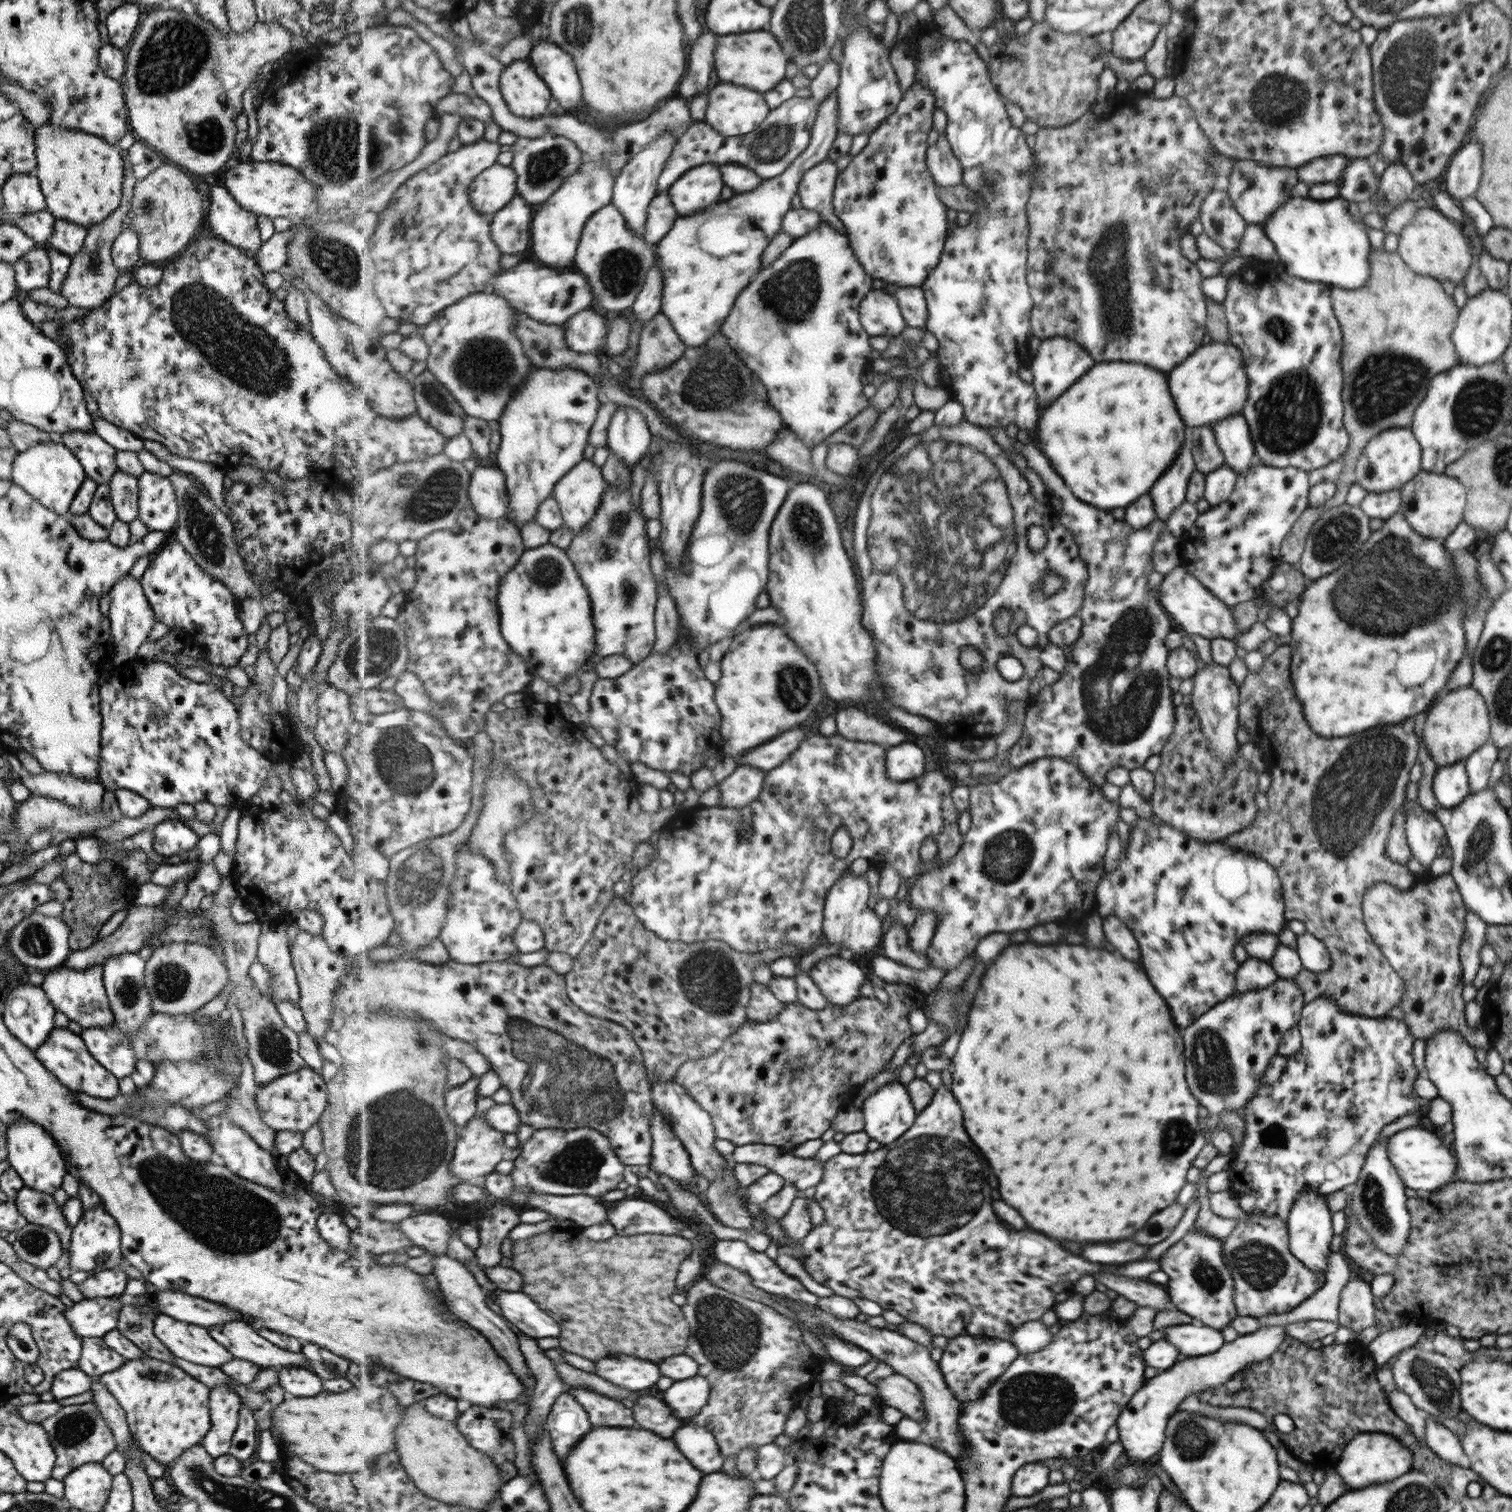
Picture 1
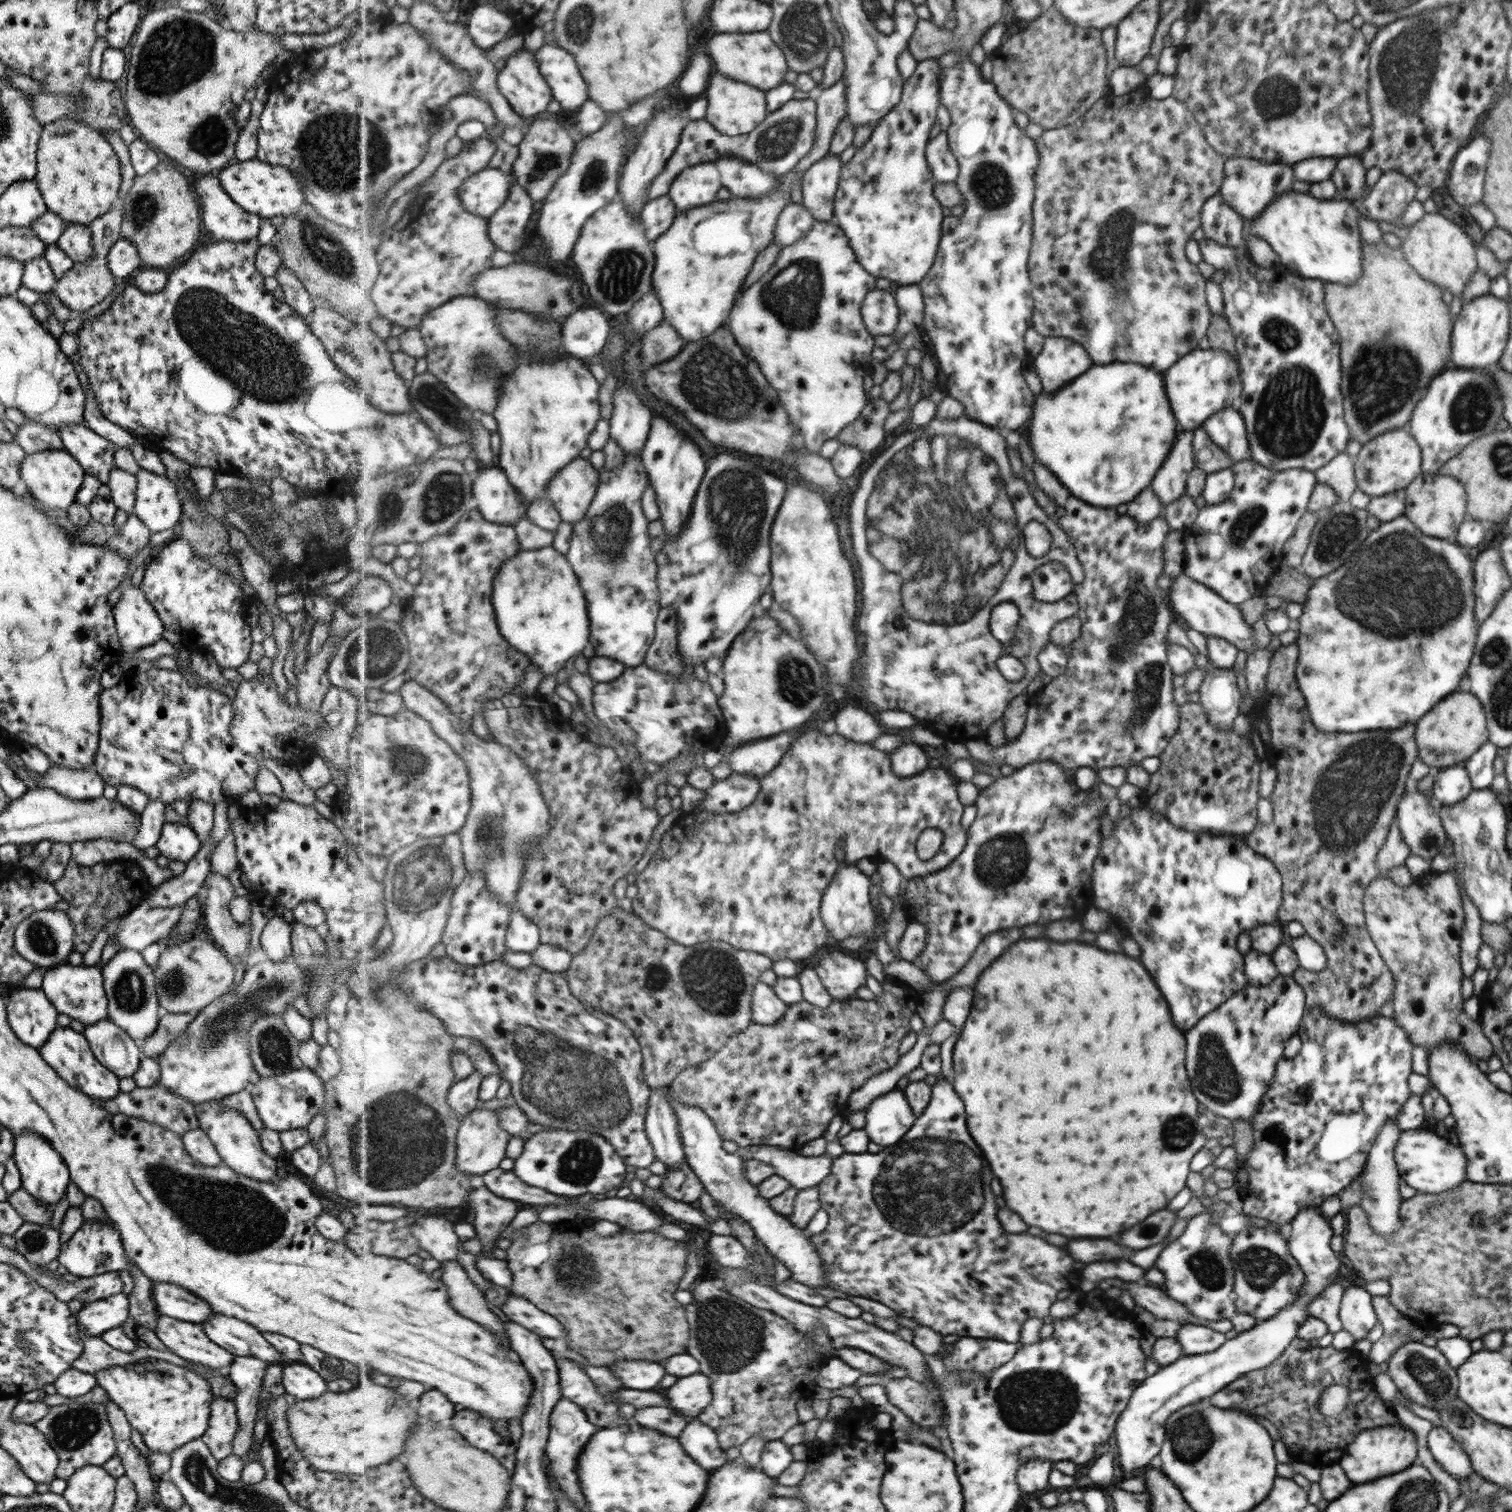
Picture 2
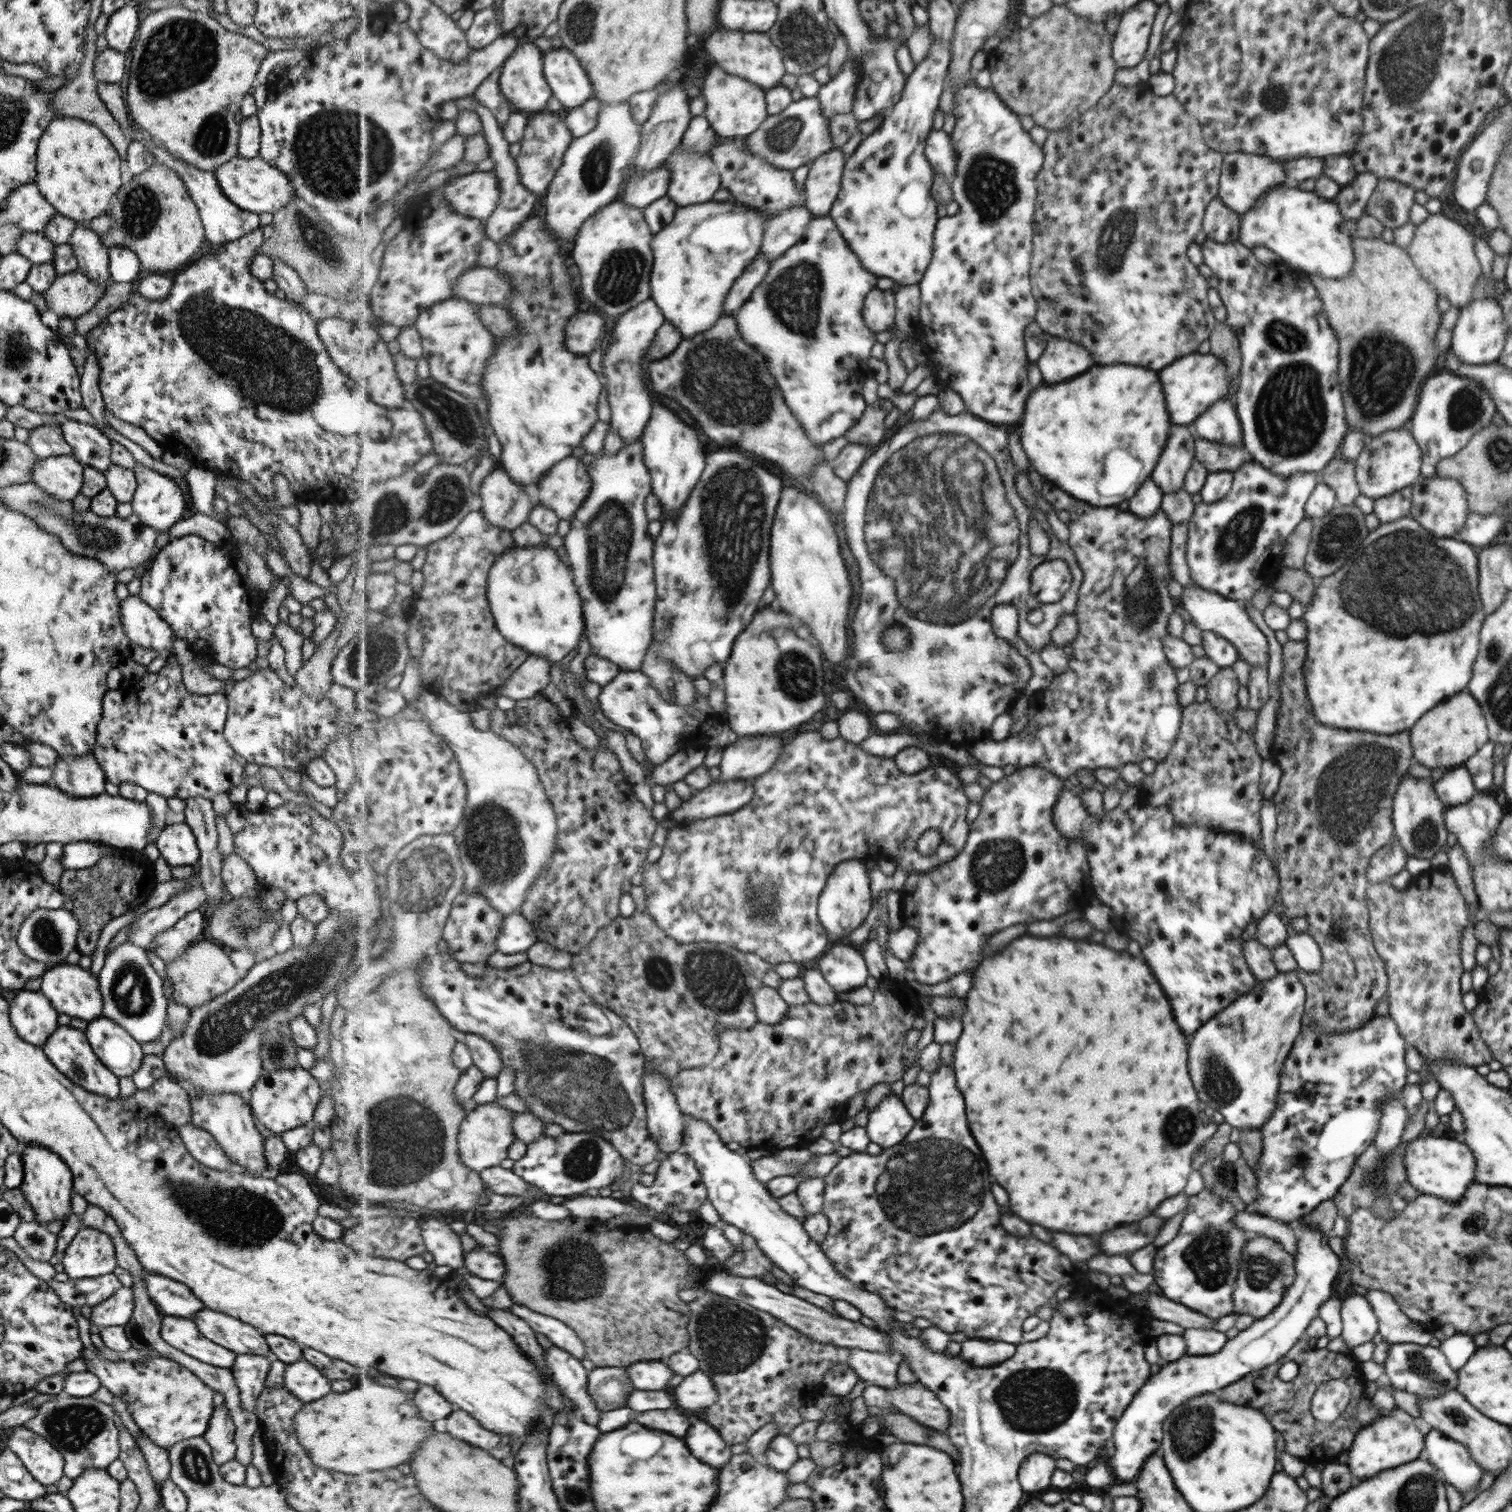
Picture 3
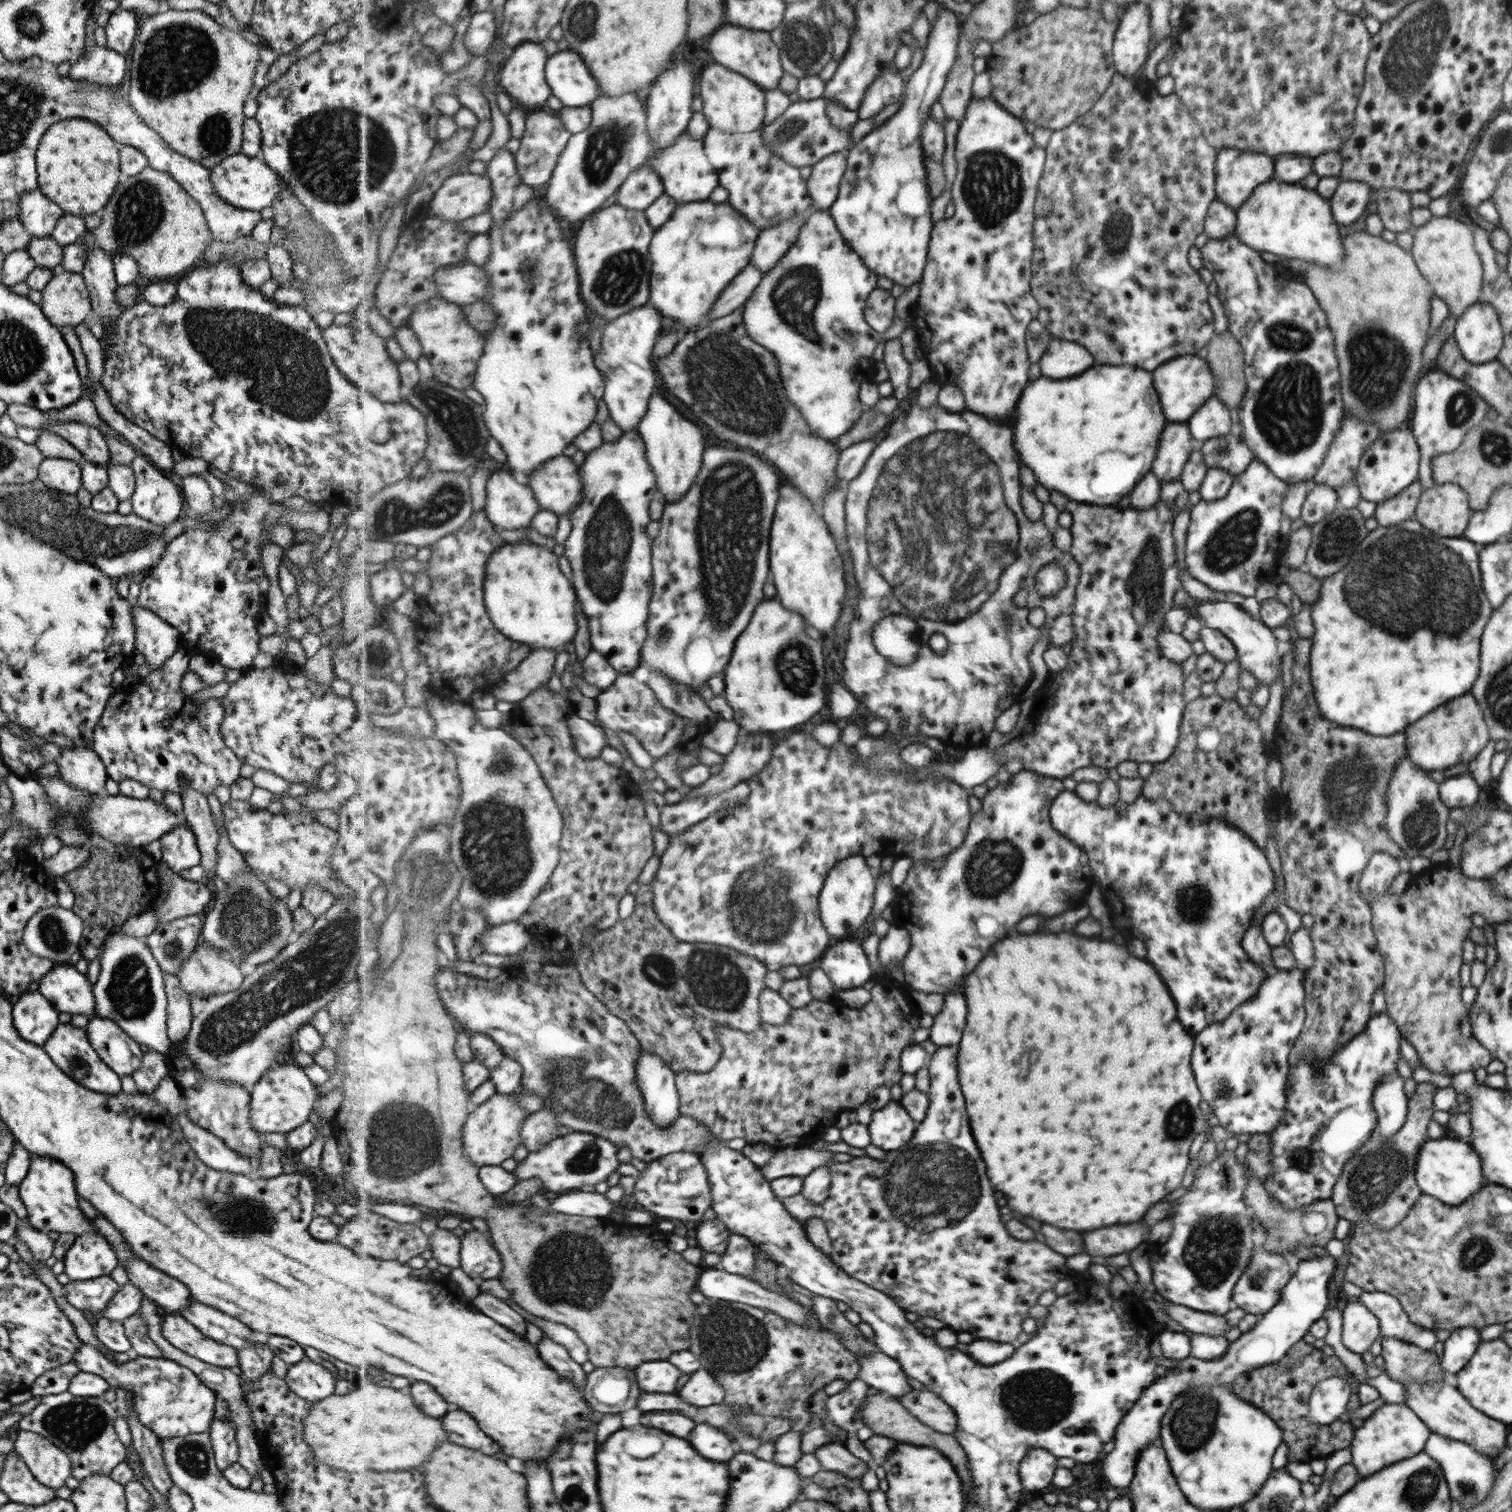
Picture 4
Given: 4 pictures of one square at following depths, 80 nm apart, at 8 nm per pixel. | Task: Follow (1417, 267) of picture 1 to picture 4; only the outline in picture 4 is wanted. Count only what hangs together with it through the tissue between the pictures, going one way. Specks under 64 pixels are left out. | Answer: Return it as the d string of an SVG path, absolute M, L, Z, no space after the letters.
M1432 216L1425 225L1421 225L1413 230L1412 246L1410 253L1414 255L1415 262L1418 263L1419 270L1422 271L1423 278L1431 283L1432 294L1445 302L1448 309L1448 315L1457 318L1467 308L1475 302L1475 294L1482 288L1481 284L1481 265L1477 250L1473 250L1473 238L1471 230L1461 224L1457 219L1451 217Z

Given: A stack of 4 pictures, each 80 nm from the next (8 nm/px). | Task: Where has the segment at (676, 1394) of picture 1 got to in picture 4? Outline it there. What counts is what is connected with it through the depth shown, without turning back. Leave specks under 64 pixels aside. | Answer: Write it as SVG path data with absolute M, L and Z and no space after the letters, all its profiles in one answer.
M697 1370L678 1392L685 1402L693 1406L707 1407L725 1400L725 1389L709 1371Z

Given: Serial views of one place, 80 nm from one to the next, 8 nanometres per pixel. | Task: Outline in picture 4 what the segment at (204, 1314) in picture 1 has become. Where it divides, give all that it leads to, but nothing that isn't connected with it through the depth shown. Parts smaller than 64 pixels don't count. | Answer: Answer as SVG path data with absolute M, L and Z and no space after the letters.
M132 1252L132 1257L122 1266L127 1272L129 1283L136 1286L149 1300L153 1301L162 1314L183 1311L192 1297L187 1287L175 1278L155 1270Z

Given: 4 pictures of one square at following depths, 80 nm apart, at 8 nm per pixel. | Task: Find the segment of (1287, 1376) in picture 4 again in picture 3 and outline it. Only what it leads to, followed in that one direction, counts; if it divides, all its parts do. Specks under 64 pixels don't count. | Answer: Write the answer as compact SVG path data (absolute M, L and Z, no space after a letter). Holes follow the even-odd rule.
M1300 1339L1285 1355L1282 1356L1281 1360L1277 1363L1270 1364L1260 1370L1249 1372L1249 1374L1242 1377L1240 1380L1225 1386L1215 1392L1222 1400L1225 1402L1231 1402L1237 1404L1237 1406L1251 1406L1251 1408L1257 1408L1257 1410L1262 1410L1263 1414L1270 1421L1270 1425L1275 1427L1275 1430L1278 1430L1285 1441L1284 1451L1288 1455L1297 1457L1298 1459L1306 1465L1315 1464L1327 1464L1331 1463L1341 1452L1347 1452L1354 1437L1359 1429L1362 1429L1364 1426L1371 1425L1381 1414L1381 1410L1377 1408L1372 1402L1369 1402L1369 1398L1363 1394L1363 1374L1359 1370L1359 1362L1357 1362L1357 1384L1353 1382L1355 1380L1355 1362L1349 1354L1327 1352L1325 1349L1317 1350L1306 1345L1306 1339ZM1284 1362L1295 1362L1297 1368L1297 1376L1289 1382L1282 1382L1277 1377L1277 1371L1280 1368L1281 1364ZM1332 1379L1341 1380L1346 1382L1350 1389L1350 1401L1347 1403L1347 1406L1344 1408L1341 1416L1333 1422L1322 1423L1314 1419L1314 1416L1310 1413L1310 1400L1314 1396L1315 1389L1318 1389L1323 1382L1331 1381Z

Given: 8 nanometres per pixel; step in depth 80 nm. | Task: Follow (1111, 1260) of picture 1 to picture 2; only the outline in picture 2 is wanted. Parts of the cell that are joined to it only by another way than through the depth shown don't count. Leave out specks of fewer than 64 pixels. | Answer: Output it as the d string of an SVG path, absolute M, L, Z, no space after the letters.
M1071 1240L1065 1248L1071 1258L1079 1262L1099 1262L1099 1260L1117 1260L1131 1252L1125 1246L1117 1246L1111 1240Z

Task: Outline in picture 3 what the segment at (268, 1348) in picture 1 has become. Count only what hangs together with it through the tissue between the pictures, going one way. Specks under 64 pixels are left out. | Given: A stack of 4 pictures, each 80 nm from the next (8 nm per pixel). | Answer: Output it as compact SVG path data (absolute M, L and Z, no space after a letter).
M203 1308L199 1314L195 1312L195 1318L189 1320L193 1320L197 1324L199 1332L207 1338L207 1341L227 1348L235 1355L255 1354L270 1357L264 1336L255 1328L251 1328L231 1316Z

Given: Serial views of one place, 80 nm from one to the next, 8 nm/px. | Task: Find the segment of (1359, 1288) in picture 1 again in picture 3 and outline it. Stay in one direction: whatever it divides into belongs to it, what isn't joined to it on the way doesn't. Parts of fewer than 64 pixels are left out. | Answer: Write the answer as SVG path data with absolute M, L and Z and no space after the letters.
M1352 1293L1340 1301L1341 1333L1347 1349L1371 1342L1378 1333L1378 1323L1363 1295Z

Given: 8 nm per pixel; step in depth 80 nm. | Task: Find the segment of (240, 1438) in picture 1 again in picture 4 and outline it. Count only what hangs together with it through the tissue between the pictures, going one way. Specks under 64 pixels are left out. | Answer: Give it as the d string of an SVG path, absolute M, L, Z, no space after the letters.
M251 1342L251 1347L243 1347L237 1352L238 1367L236 1372L241 1374L243 1383L255 1383L263 1374L270 1371L270 1362L273 1355L267 1344Z

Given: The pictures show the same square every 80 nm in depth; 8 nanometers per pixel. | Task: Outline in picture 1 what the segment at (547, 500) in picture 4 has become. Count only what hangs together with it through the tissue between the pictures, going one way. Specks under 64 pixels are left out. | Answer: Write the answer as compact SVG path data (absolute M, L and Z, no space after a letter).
M584 458L555 487L552 497L559 502L564 516L564 524L574 532L574 536L582 532L598 514L607 486L608 483L602 473L602 467L597 466L594 461Z

